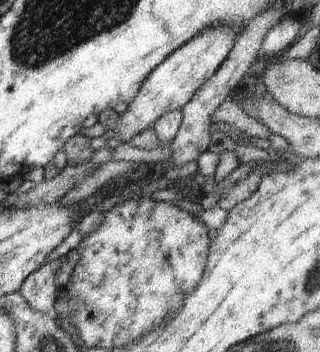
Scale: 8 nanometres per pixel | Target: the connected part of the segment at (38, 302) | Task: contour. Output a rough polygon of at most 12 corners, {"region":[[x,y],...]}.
{"region":[[66,258],[43,264],[19,292],[32,310],[53,315],[56,271]]}

